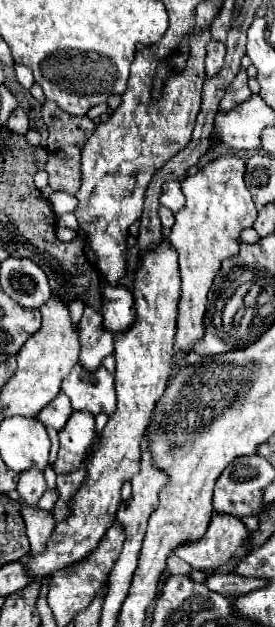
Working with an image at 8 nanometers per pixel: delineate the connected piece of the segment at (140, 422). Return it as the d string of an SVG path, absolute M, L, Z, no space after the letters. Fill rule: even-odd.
M162 238L154 248L150 248L138 262L134 272L134 324L114 334L114 358L116 358L116 410L110 414L108 424L98 434L88 462L86 480L78 492L70 498L70 514L66 520L58 522L46 548L38 556L28 556L22 566L32 578L48 578L58 570L72 570L74 564L86 560L90 552L98 546L106 528L116 522L116 510L122 504L120 488L124 482L140 468L140 442L144 430L150 422L154 402L164 394L174 368L174 334L176 316L180 300L180 274L176 252L170 248L170 240Z

